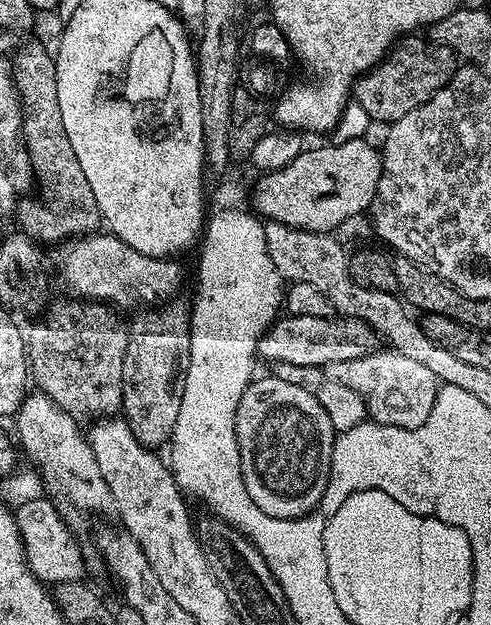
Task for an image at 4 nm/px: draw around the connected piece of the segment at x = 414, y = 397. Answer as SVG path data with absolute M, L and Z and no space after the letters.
M376 349L353 361L332 363L329 370L334 379L341 381L341 385L349 385L365 401L368 416L374 422L394 427L425 425L425 417L433 410L441 386L428 367L390 349Z

